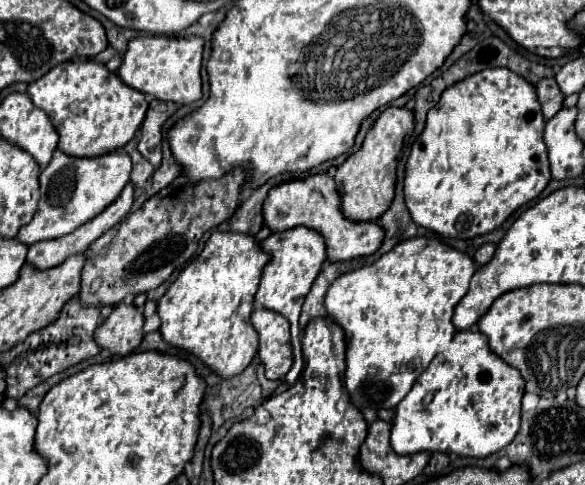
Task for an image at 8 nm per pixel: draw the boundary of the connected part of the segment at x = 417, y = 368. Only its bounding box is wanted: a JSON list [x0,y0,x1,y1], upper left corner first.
[326,238,476,408]

